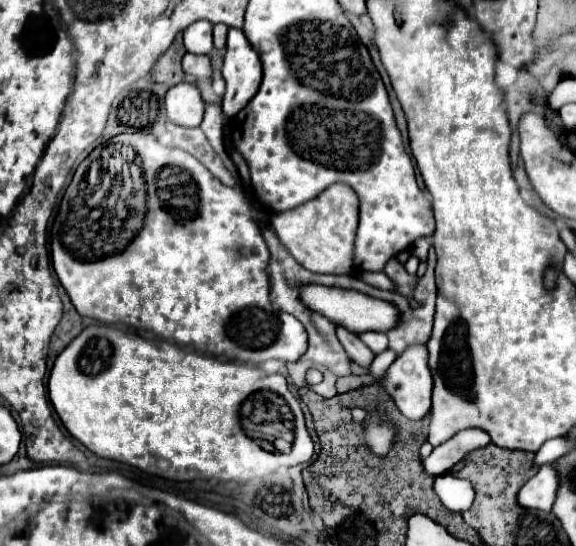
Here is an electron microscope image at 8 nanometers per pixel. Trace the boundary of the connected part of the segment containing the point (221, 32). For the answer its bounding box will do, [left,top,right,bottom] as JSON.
[213,23,227,49]

